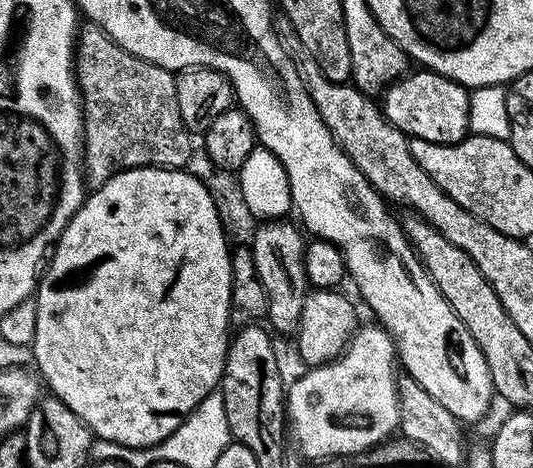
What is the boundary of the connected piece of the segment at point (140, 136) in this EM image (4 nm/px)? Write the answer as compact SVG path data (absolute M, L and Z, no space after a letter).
M84 26L78 31L74 70L84 112L82 170L87 186L101 187L118 172L135 167L187 168L193 136L178 113L175 74L134 57L102 28Z

